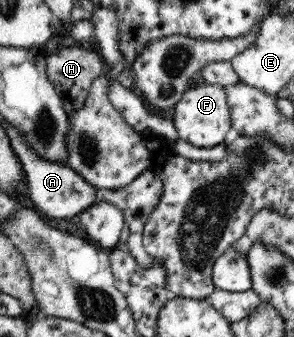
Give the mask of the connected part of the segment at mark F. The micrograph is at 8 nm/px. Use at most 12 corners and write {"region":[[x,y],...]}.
{"region":[[193,84],[173,106],[174,137],[198,148],[232,128],[224,87]]}

